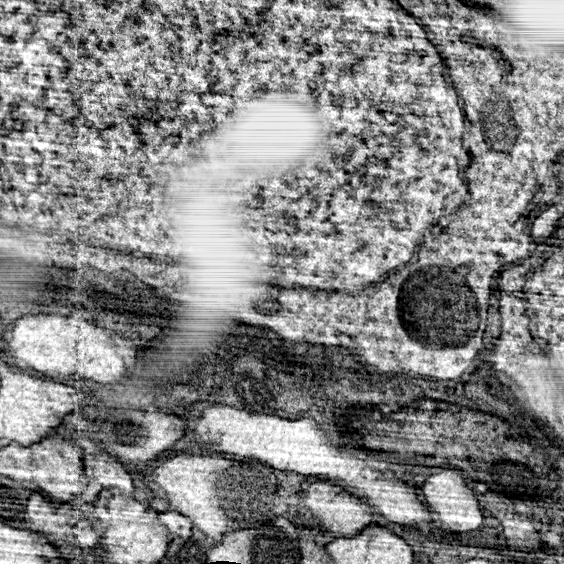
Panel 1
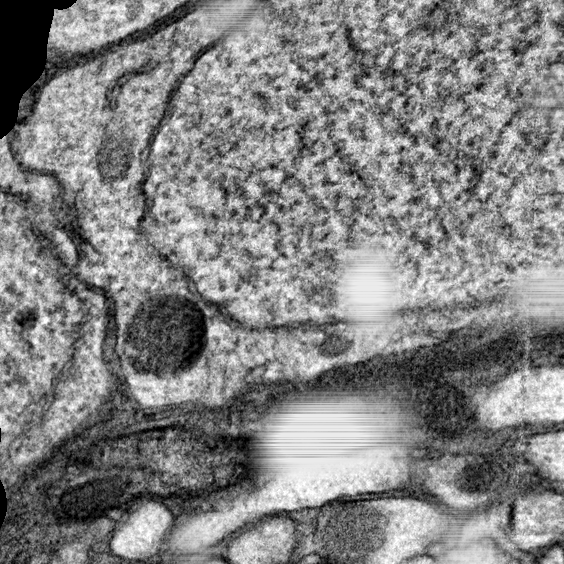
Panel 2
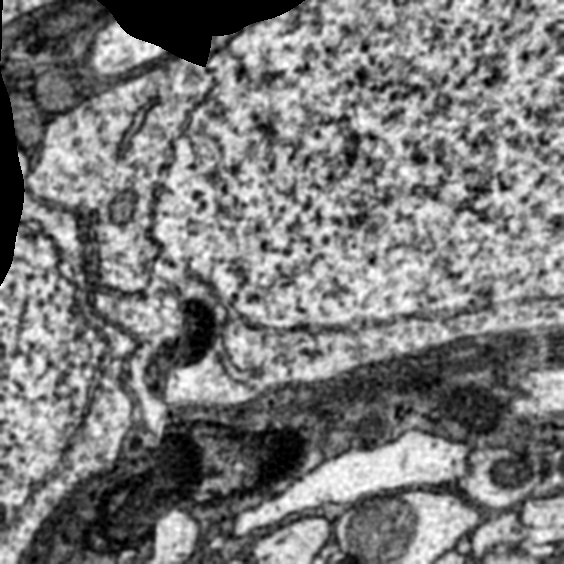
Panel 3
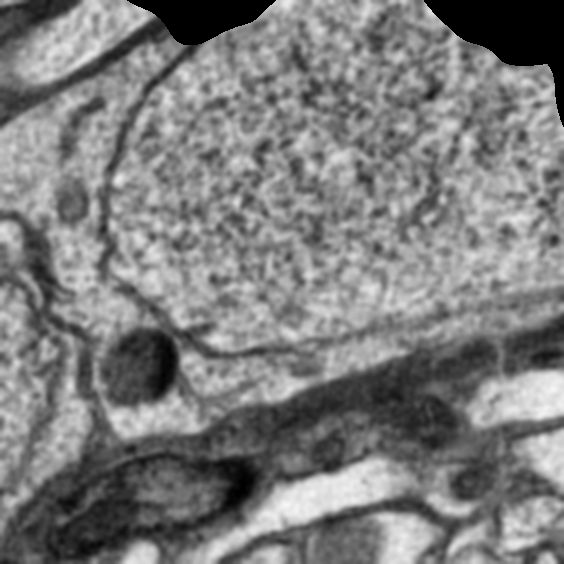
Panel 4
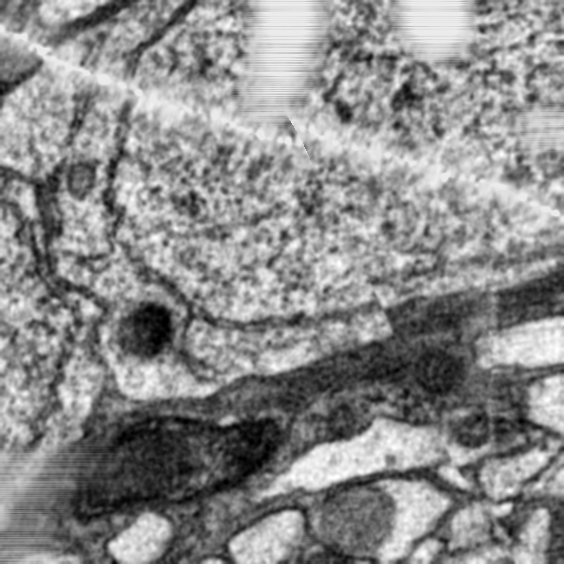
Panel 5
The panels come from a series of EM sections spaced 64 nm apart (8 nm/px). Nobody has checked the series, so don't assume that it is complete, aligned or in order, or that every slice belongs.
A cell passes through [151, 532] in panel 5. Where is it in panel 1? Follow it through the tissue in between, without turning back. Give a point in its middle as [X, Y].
[454, 503]

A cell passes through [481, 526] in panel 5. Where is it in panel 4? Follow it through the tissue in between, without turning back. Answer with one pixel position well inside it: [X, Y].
[484, 532]

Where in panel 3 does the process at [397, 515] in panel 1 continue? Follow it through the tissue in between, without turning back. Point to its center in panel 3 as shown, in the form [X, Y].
[417, 458]

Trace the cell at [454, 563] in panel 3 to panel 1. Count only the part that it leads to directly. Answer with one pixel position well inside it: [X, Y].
[179, 527]

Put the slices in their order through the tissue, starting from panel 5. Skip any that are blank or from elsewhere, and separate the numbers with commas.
5, 3, 4, 2, 1

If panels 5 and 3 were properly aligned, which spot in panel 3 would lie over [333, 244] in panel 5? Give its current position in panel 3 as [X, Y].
[374, 255]

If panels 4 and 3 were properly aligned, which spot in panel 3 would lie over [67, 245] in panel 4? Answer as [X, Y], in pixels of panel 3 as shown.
[115, 241]

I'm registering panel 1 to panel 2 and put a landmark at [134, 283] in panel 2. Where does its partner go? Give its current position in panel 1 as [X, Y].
[473, 256]

